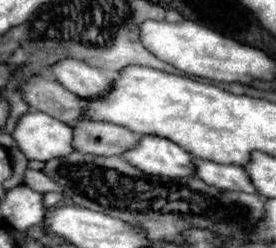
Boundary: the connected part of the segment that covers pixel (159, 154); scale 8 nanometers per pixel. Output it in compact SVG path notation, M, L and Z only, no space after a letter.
M145 135L141 137L139 147L127 151L123 157L137 169L151 175L161 175L161 177L195 175L195 163L191 153L187 153L177 143L163 137Z

